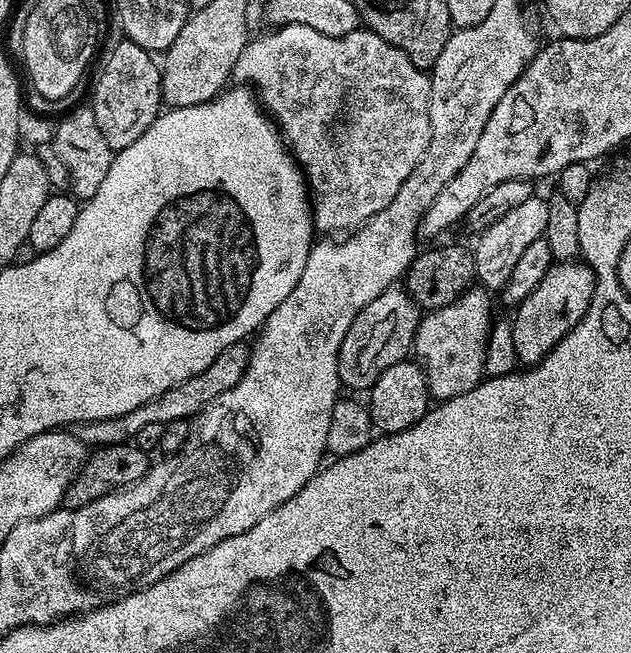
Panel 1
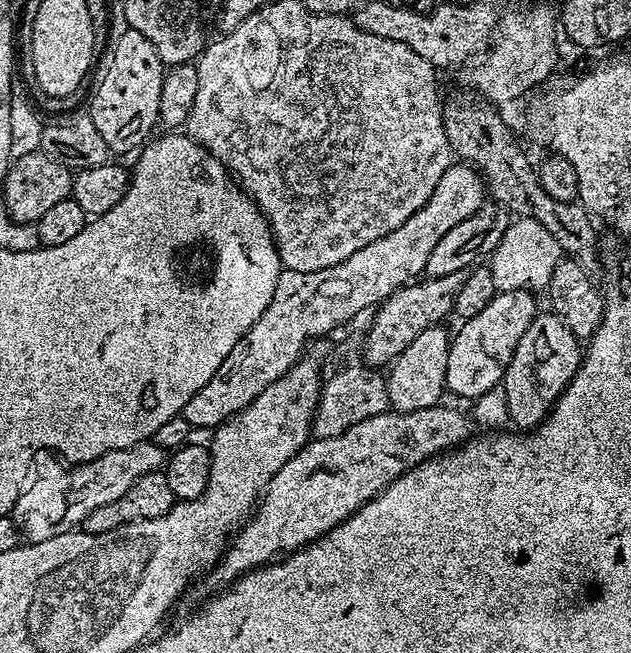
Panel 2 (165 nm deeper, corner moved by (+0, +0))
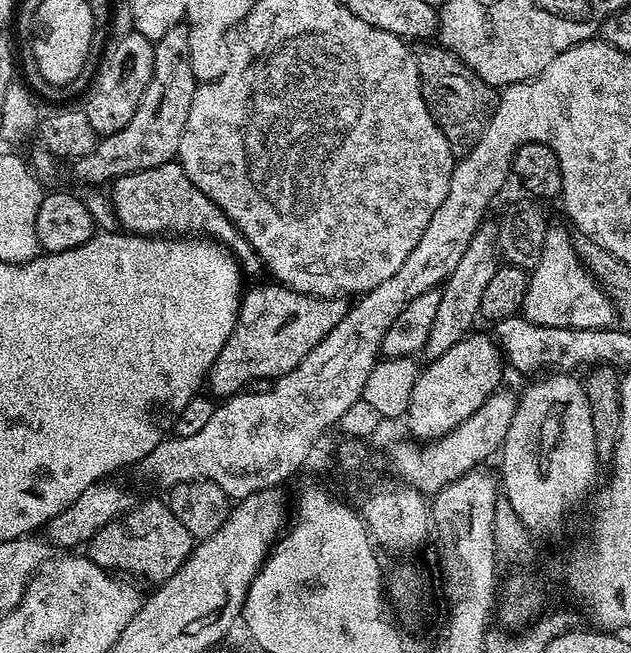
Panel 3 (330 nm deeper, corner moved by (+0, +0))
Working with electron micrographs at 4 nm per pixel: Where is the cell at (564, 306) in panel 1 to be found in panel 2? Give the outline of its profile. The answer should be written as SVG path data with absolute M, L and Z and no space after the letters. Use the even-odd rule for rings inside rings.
M537 314L530 326L526 326L526 334L518 338L518 346L514 346L514 358L510 358L510 366L506 366L502 381L511 423L520 430L531 430L541 424L580 368L581 359L581 341L563 321L555 314Z

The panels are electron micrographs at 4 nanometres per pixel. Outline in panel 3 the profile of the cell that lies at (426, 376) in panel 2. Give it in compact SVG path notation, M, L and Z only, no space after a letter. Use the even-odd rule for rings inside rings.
M485 222L480 225L474 238L470 238L470 246L466 246L466 254L462 254L462 262L454 266L454 270L440 288L440 301L434 317L434 326L430 329L430 338L426 338L426 346L422 353L425 361L431 362L442 358L442 354L446 354L450 346L454 346L473 331L472 323L480 316L482 293L490 283L490 278L494 278L498 267L497 229L490 224Z

